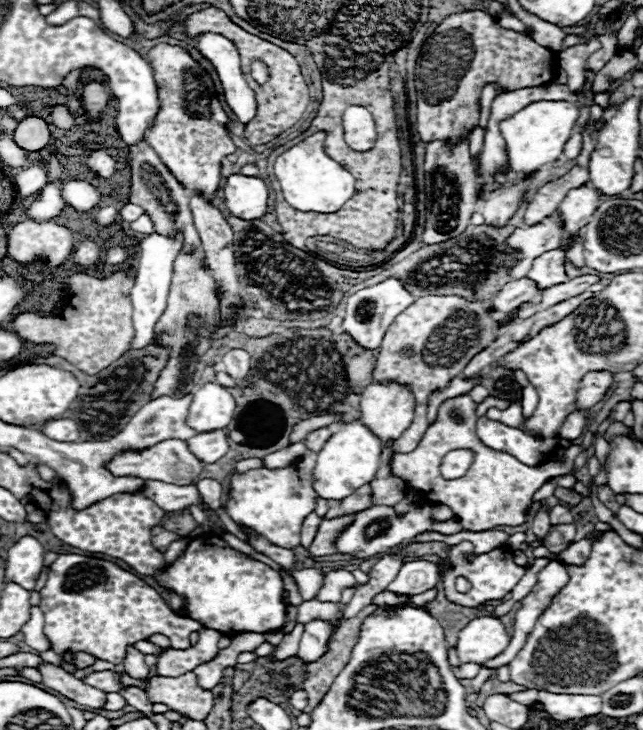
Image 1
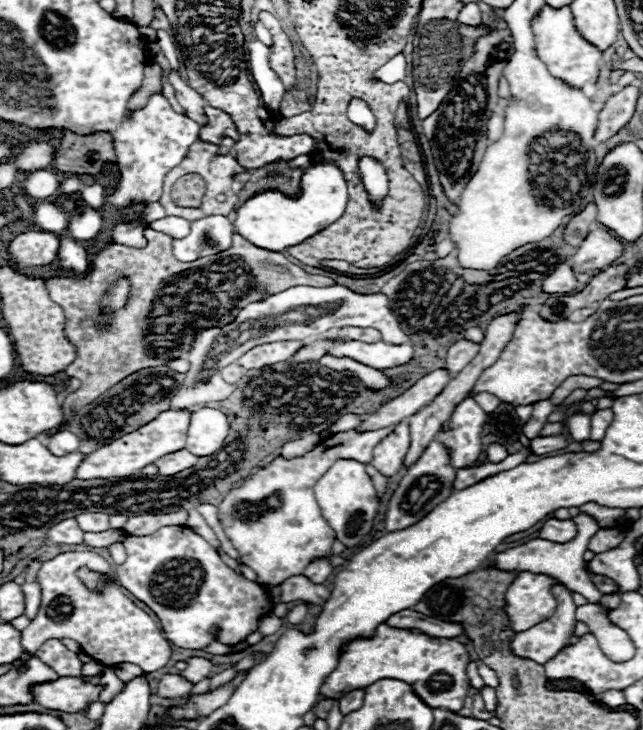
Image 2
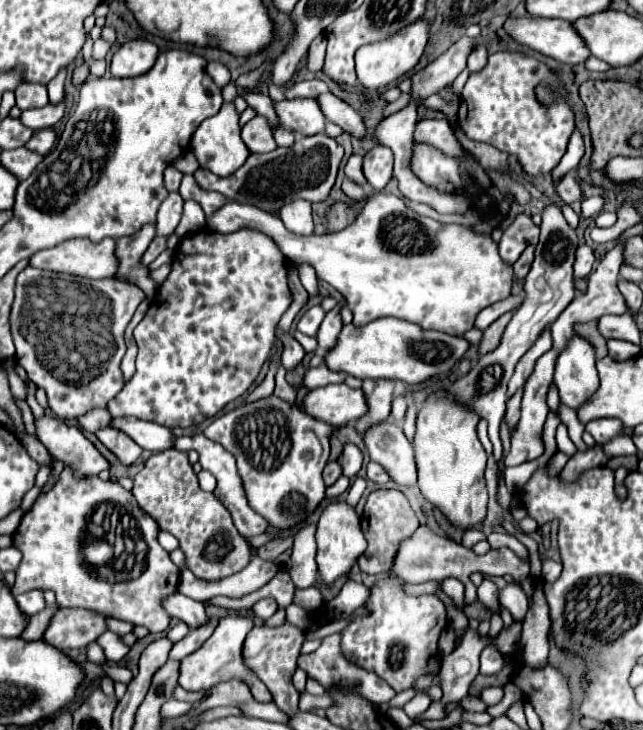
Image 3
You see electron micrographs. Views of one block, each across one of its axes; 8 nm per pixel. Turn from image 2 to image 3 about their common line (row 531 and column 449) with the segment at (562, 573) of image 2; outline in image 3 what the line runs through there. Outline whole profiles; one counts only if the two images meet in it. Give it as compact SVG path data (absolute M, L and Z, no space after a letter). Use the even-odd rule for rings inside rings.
M446 578L442 582L442 592L452 598L454 606L464 608L464 584L458 578Z

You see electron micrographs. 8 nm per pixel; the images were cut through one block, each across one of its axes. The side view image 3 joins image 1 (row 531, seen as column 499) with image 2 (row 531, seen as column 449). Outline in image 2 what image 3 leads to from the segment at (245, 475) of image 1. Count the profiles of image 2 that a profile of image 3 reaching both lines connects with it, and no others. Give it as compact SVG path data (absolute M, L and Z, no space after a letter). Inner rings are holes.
M396 426L368 430L368 432L338 432L324 438L314 450L304 456L286 460L274 458L260 472L246 478L238 488L232 488L218 506L218 518L226 536L240 552L242 562L258 574L258 582L280 584L302 570L316 558L332 556L334 530L324 520L320 506L314 498L314 484L326 474L336 460L370 462L378 442L382 442Z

